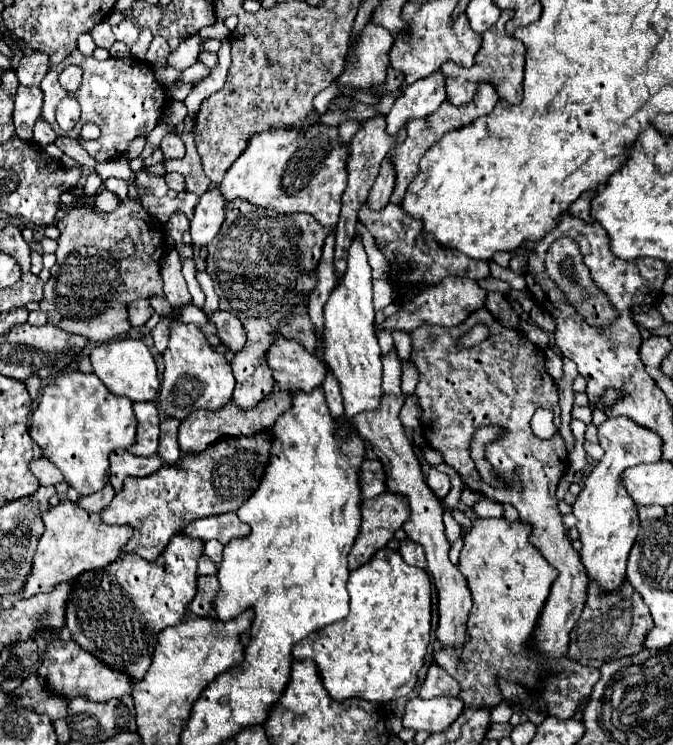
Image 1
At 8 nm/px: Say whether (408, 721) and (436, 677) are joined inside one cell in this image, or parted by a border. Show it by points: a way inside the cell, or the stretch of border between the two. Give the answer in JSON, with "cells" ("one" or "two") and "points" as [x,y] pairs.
{"cells":"two","points":[[416,695],[422,699],[431,699],[439,696],[459,697]]}

